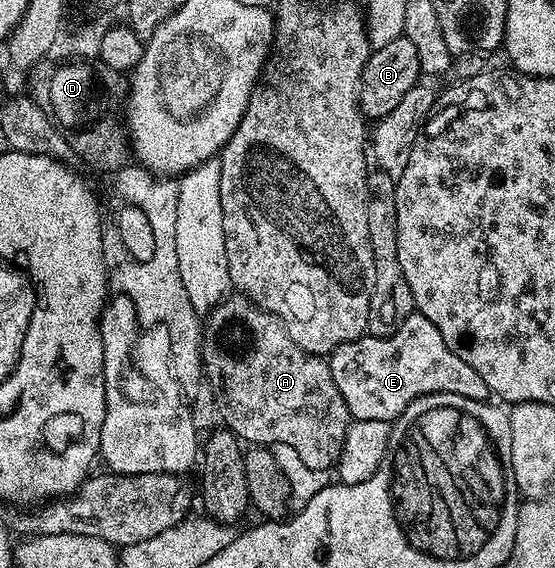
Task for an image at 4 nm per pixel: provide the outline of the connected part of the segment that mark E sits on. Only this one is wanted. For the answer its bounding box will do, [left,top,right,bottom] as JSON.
[327,312,490,424]

